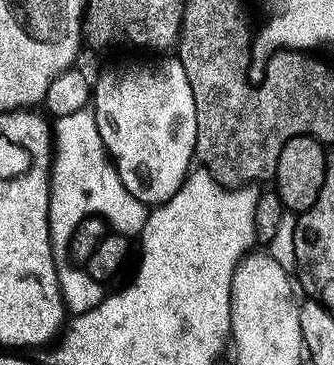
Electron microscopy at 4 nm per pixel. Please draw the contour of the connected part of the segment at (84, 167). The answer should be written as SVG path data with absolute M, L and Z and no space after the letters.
M92 109L67 112L67 116L55 119L51 129L53 164L49 167L49 239L54 248L68 247L77 225L94 216L103 219L116 233L140 235L149 218L149 210L146 203L131 196L123 180L119 180L119 172L113 167L103 136L99 136L99 124Z

